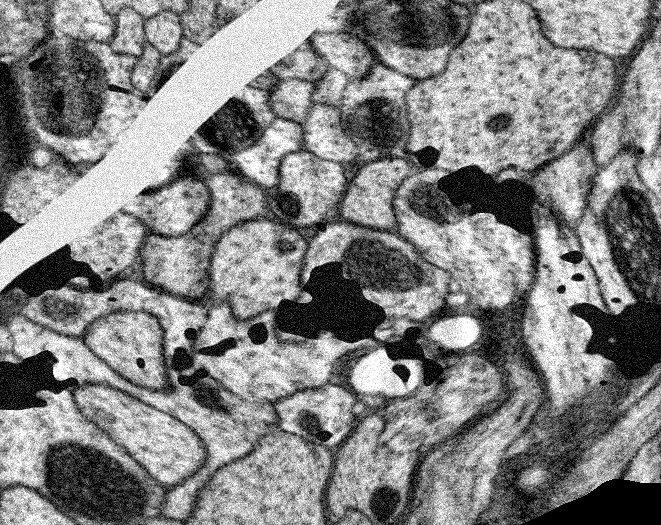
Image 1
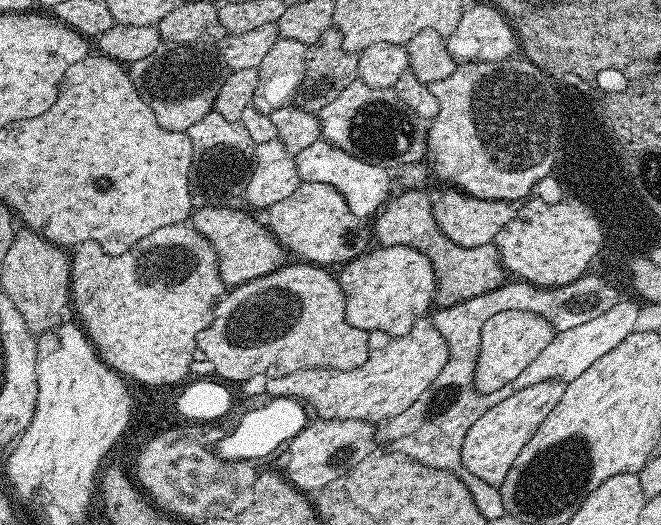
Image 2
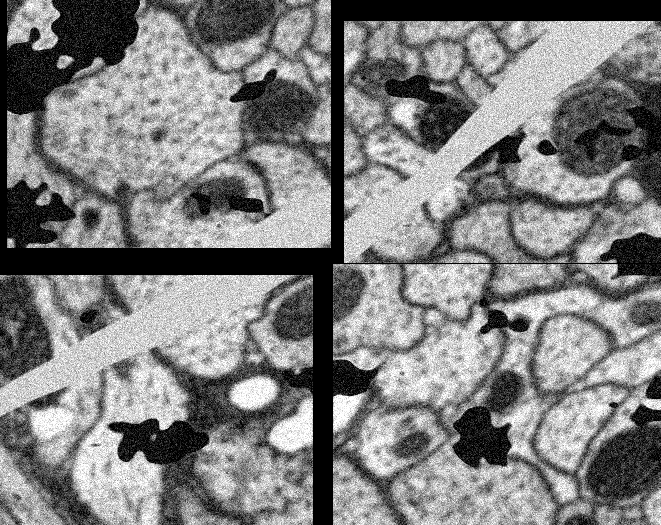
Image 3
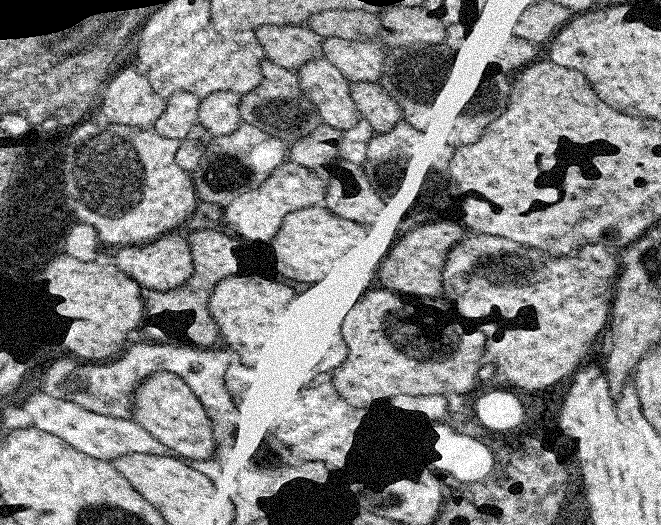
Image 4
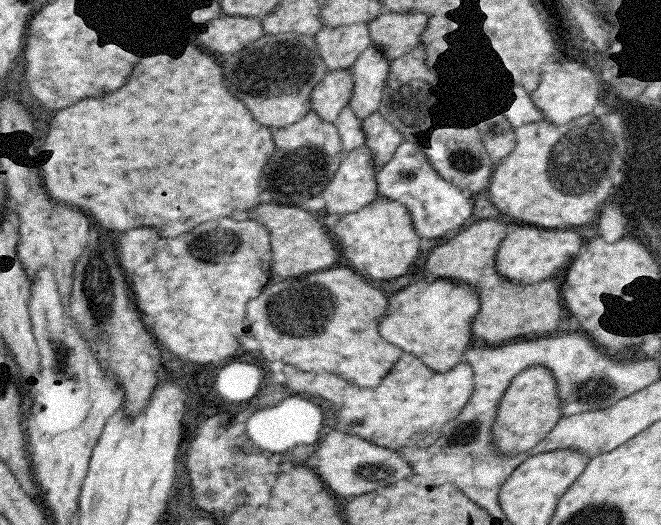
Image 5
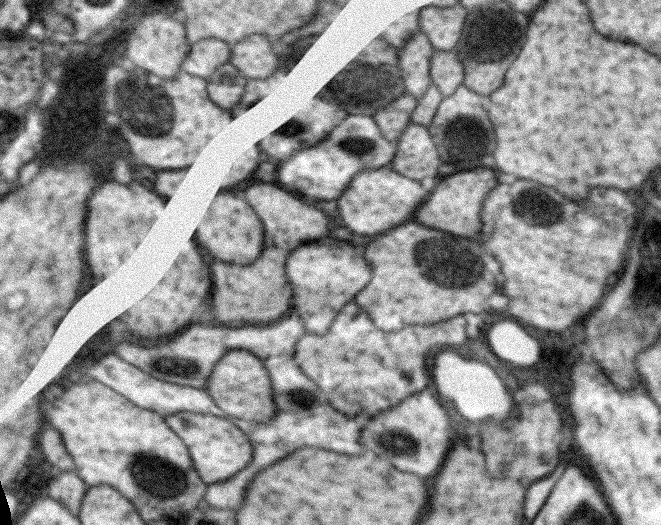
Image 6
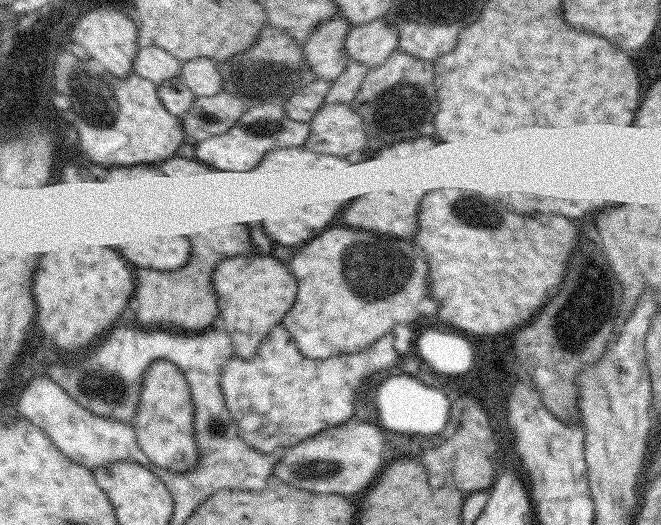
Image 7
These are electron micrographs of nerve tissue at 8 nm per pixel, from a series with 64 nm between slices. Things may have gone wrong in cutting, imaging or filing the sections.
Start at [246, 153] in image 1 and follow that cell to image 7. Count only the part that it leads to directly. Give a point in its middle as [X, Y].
[234, 152]

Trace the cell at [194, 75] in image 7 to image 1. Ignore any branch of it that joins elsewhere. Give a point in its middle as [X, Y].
[165, 33]

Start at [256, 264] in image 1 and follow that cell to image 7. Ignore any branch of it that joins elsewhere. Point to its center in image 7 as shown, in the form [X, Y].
[252, 293]

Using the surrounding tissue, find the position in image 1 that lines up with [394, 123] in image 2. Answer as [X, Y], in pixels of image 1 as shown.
[215, 123]

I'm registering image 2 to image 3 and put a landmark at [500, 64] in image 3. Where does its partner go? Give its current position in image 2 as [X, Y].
[441, 79]

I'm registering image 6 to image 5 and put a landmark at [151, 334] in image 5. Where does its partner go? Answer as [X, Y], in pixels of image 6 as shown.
[597, 296]

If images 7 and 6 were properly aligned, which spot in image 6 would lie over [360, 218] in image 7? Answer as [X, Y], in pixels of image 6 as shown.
[437, 220]

